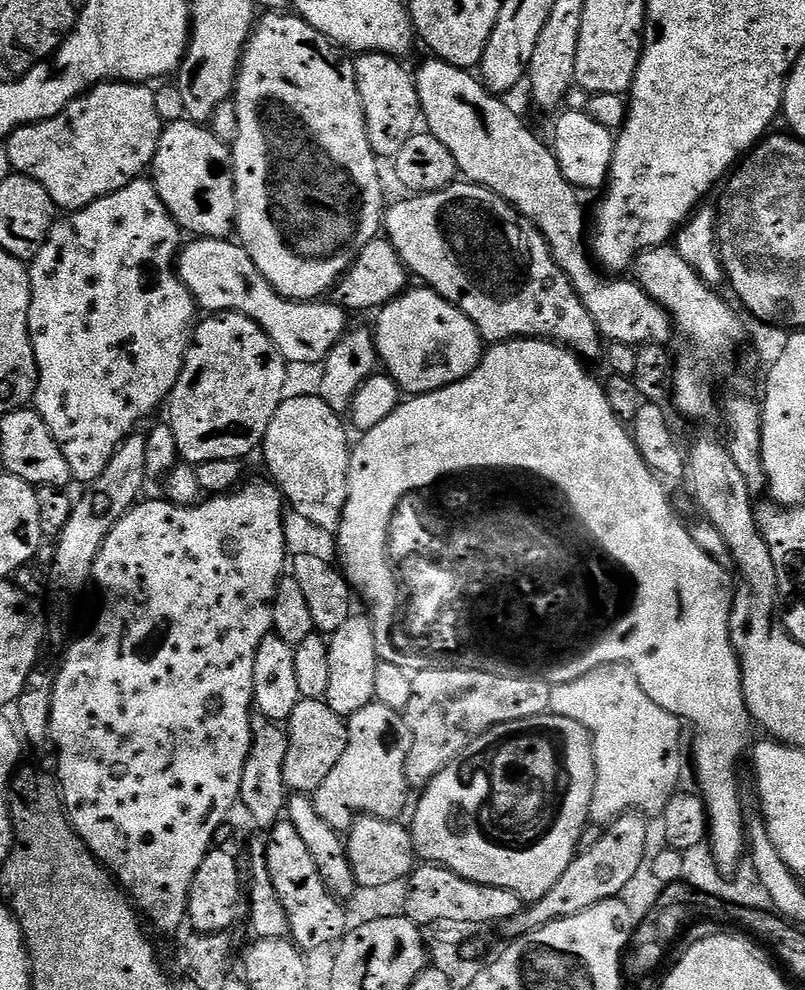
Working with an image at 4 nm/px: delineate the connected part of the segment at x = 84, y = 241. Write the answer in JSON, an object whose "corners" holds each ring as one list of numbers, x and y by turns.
{"corners":[[141,178,130,182,130,186,118,190,114,194,98,198,98,202,94,202,82,210,57,219,56,223,52,225,42,250,38,250,38,254,30,262,28,277,32,287,32,297,28,315,28,333,32,339,36,365,40,371,40,377,36,383,34,408,40,413,50,434,58,442,73,477,77,481,81,480,84,486,91,485,92,481,100,477,102,470,106,470,106,466,117,448,137,431,136,423,146,419,159,404,161,407,167,401,184,369,184,355,188,353,192,333,198,323,198,315,196,316,198,305,188,293,188,287,180,281,180,273,177,268,178,253,182,248,180,236,182,237,182,229,176,219,166,210,156,185,152,183,151,179]]}

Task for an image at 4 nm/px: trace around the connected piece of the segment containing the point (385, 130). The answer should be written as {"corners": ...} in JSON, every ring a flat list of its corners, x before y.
{"corners":[[366,52,355,57,356,85,364,111,364,121,368,131,368,141,377,157,394,158,402,146,417,131,421,119,420,99,416,82,411,71,403,68,395,56,381,52]]}

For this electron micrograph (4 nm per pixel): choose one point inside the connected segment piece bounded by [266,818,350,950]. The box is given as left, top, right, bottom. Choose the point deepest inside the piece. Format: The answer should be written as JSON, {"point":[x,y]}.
{"point":[315,917]}

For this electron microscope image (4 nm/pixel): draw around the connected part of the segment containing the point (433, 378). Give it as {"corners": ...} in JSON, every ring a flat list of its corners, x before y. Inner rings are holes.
{"corners":[[427,286,409,287,396,300,391,300,379,309,374,327,376,354,383,371,391,376,392,381,400,387,401,393,421,396,427,392,437,392,446,386,464,380,480,364,480,358,486,351,485,341,480,338,480,331,446,298,442,298]]}

